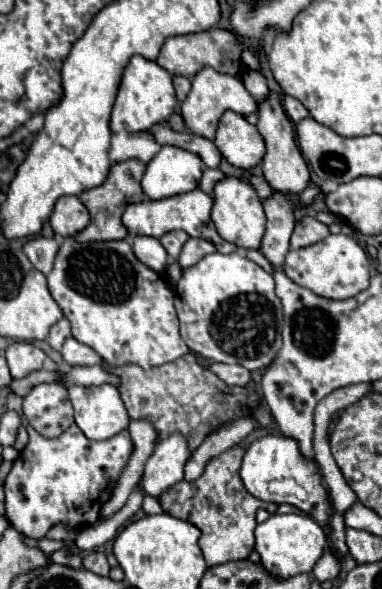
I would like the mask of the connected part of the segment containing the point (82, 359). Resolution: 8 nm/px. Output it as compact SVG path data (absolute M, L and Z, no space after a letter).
M75 338L65 340L61 348L61 356L69 366L95 366L103 362L103 358L93 348L77 342Z

